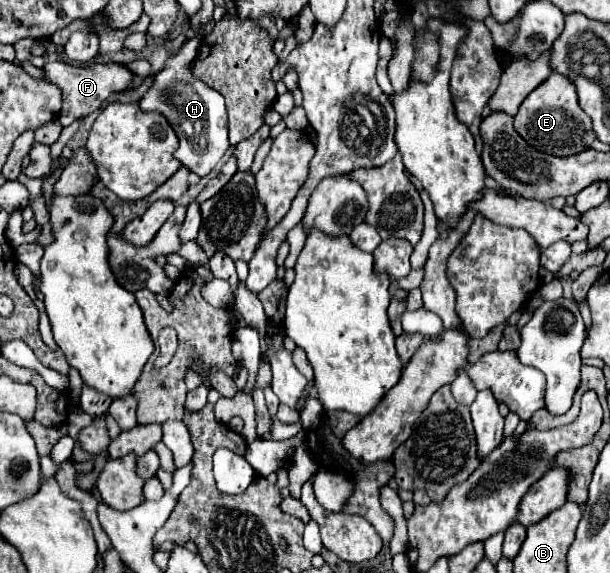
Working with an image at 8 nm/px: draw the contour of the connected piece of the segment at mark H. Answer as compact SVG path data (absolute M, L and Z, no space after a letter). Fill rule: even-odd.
M193 38L181 46L177 54L173 54L165 66L153 74L151 88L139 98L139 108L147 112L159 112L167 118L171 128L179 138L179 148L175 150L175 158L191 172L199 176L207 176L215 164L223 158L229 148L227 140L227 112L223 96L199 82L193 76L191 66L199 50L199 38Z

